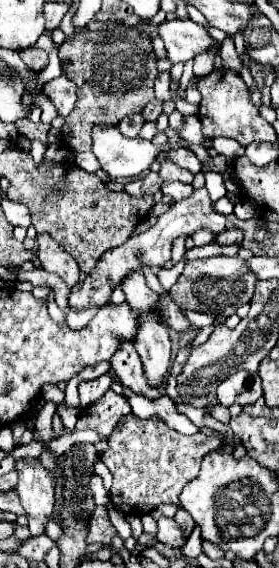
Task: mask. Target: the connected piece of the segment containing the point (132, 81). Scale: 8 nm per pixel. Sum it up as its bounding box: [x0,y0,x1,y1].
[59,24,157,152]

